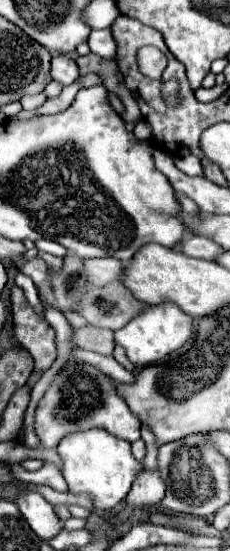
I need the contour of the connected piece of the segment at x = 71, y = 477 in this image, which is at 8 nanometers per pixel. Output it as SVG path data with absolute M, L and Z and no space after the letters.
M100 428L68 434L60 440L56 450L62 460L62 476L68 484L68 492L92 496L94 508L102 508L102 510L114 508L120 500L126 498L134 482L134 476L142 466L132 458L130 442L120 440Z

